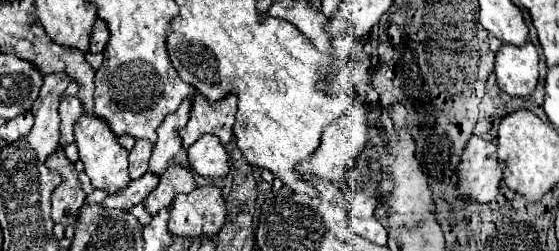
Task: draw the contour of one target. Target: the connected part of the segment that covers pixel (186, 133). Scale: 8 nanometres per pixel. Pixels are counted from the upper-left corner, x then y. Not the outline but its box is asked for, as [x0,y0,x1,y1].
[180,95,236,149]

